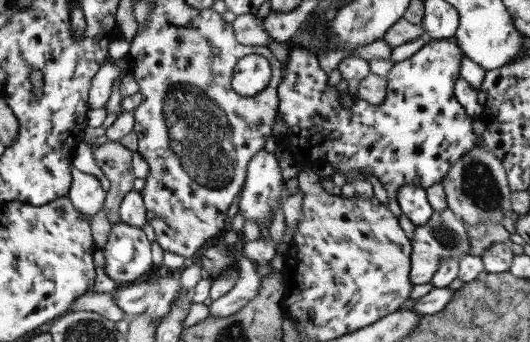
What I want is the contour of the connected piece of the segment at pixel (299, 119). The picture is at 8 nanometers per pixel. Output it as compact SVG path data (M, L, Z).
M455 36L441 40L431 38L412 57L394 64L386 77L388 88L382 104L370 104L356 93L350 93L354 105L346 109L340 104L340 99L348 91L343 86L328 85L329 75L320 67L316 53L300 46L288 45L288 57L278 88L279 118L288 129L281 135L282 144L292 154L294 165L300 172L309 171L313 174L316 169L330 165L334 171L338 169L334 178L343 181L359 178L362 171L376 177L392 199L396 199L400 187L404 185L426 190L441 183L458 159L482 145L481 137L474 133L472 127L474 120L466 114L454 96L454 87L460 78L462 56L464 53Z

